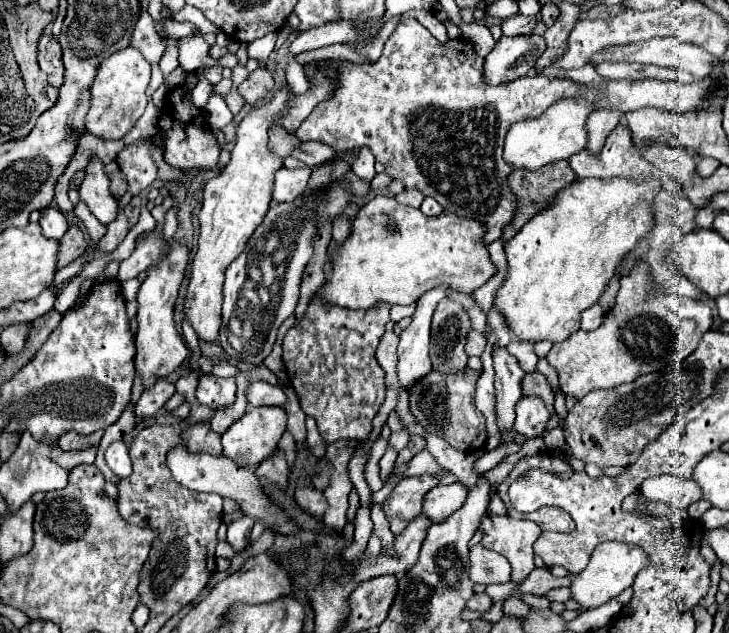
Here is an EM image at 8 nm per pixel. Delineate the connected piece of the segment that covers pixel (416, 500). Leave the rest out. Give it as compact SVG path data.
M427 474L405 478L393 488L389 498L383 502L383 510L387 510L389 516L397 514L403 520L413 520L415 516L421 514L425 494L437 484L439 478Z

